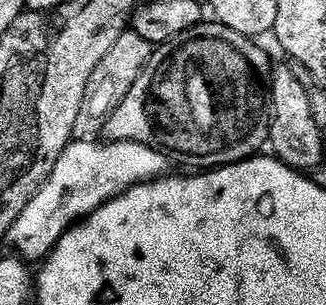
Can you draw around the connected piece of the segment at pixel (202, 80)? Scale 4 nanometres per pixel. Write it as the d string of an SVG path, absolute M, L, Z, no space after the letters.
M203 20L192 28L172 36L167 42L157 43L151 49L150 58L144 64L140 76L136 76L132 88L128 88L128 96L124 96L124 100L120 100L120 104L116 104L116 108L108 116L104 127L105 137L110 140L116 138L120 140L136 140L140 144L148 144L152 148L161 150L170 156L179 154L182 158L190 158L191 164L194 165L191 167L194 168L217 168L226 166L230 162L238 162L241 158L257 155L267 145L270 132L268 90L266 85L272 69L272 61L270 62L269 56L254 42L257 41L251 35L236 32L236 28L228 28L224 24L213 20Z

